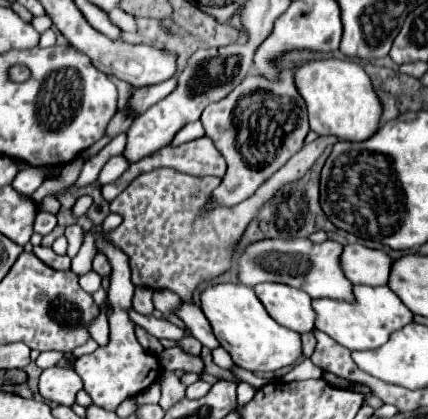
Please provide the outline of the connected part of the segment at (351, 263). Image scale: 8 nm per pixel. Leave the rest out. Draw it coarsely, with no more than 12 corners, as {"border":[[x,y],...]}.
{"border":[[346,244],[342,268],[352,284],[382,286],[394,260],[384,250]]}

